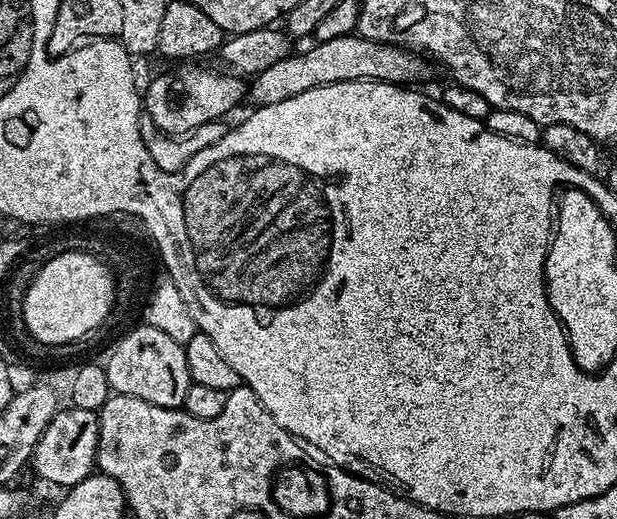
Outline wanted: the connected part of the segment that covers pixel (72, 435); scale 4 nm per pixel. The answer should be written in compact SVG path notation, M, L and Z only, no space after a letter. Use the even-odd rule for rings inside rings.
M62 407L48 423L47 429L35 445L32 468L34 467L35 475L42 480L67 489L95 472L97 459L98 413Z

